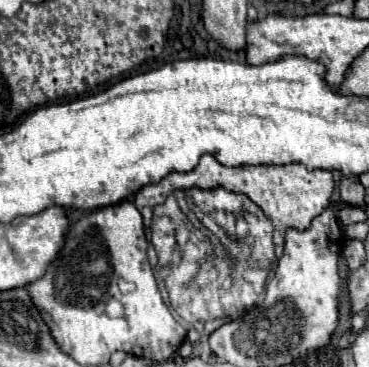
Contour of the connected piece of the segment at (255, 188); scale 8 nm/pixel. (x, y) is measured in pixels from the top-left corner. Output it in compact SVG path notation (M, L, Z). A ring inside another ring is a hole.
M203 155L199 165L193 171L189 171L189 173L169 173L167 177L163 177L163 181L159 181L155 185L147 185L141 191L137 191L133 203L139 209L139 213L143 215L145 227L149 227L149 223L151 223L151 213L153 213L155 205L163 203L169 193L173 193L177 189L189 189L189 187L199 187L199 189L223 187L227 191L245 193L273 221L273 225L275 225L273 239L275 239L275 245L281 247L283 245L283 233L285 233L287 227L309 229L311 221L323 209L329 207L331 195L333 195L333 189L335 189L335 179L333 179L331 171L323 171L323 169L307 171L299 163L291 163L291 165L239 165L239 167L225 167L215 157Z

